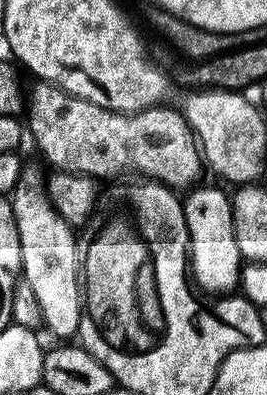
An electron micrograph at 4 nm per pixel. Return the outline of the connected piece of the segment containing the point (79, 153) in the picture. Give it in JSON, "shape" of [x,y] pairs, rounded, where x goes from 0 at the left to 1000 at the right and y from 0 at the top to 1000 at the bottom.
{"shape":[[[142,205],[124,241],[101,248],[101,329],[139,357],[154,390],[176,408],[228,435],[285,435],[352,456],[408,451],[419,441],[453,441],[468,420],[513,441],[547,441],[577,451],[581,463],[618,476],[712,473],[730,451],[760,433],[760,403],[749,377],[693,306],[674,276],[629,278],[618,263],[592,263],[551,278],[517,278],[506,289],[457,289],[434,278],[404,278],[382,268],[341,263],[307,248],[277,248],[213,218]]]}

